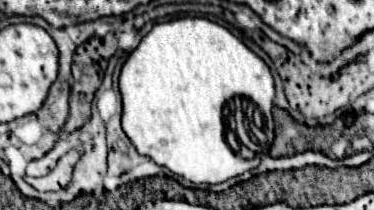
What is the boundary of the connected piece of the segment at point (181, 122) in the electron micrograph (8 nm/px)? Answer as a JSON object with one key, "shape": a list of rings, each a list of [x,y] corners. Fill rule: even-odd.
{"shape":[[[182,17],[168,23],[158,23],[140,41],[140,45],[130,53],[120,73],[120,93],[124,103],[122,129],[134,143],[140,155],[154,159],[158,165],[170,169],[172,173],[192,181],[202,183],[222,183],[230,177],[252,171],[260,165],[264,153],[244,153],[242,149],[232,149],[226,141],[224,131],[224,105],[234,99],[250,99],[266,115],[266,123],[272,127],[272,107],[274,107],[274,79],[268,65],[250,51],[238,37],[234,37],[226,27],[212,23],[202,17]]]}

